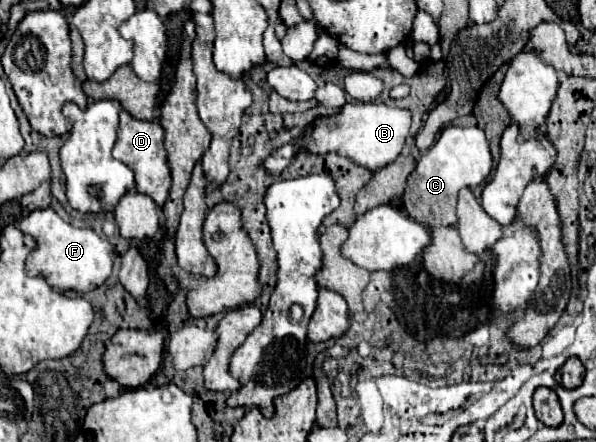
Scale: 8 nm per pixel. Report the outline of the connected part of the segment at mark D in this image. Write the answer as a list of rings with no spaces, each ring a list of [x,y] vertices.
[[[127,111],[121,113],[121,123],[117,131],[117,143],[113,147],[113,157],[123,161],[135,173],[135,187],[139,193],[149,195],[159,207],[165,205],[171,187],[171,175],[167,167],[167,153],[163,149],[163,129],[153,121],[133,119]]]

